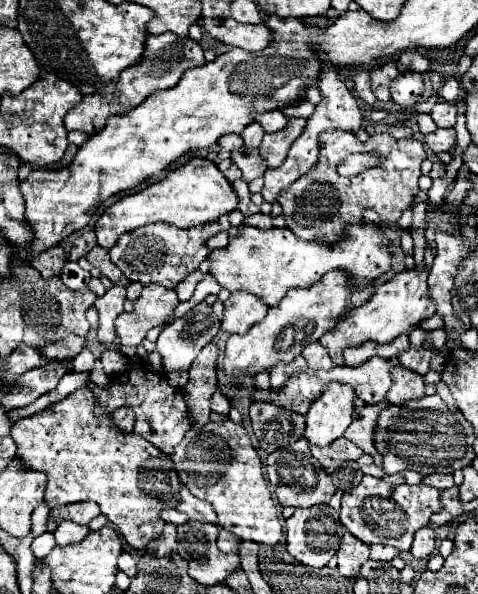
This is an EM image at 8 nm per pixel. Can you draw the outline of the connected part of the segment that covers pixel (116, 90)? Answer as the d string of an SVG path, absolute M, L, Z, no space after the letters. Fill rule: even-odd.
M171 32L159 34L159 36L147 36L145 40L145 52L141 60L129 68L125 68L119 76L117 82L109 82L103 90L83 96L83 100L65 116L65 128L85 132L87 136L93 136L93 132L103 130L103 124L107 122L109 116L115 114L125 114L131 110L131 106L139 106L147 96L151 96L157 90L167 90L173 88L185 70L195 68L205 64L203 48L199 42L191 40L189 36L177 36Z

